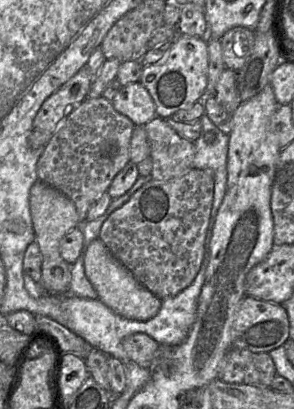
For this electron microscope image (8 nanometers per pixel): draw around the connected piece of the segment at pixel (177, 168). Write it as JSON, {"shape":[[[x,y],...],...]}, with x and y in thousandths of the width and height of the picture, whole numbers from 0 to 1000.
{"shape":[[[527,286],[486,308],[510,352],[517,440],[582,440],[660,411],[660,347],[612,335],[548,286]]]}

